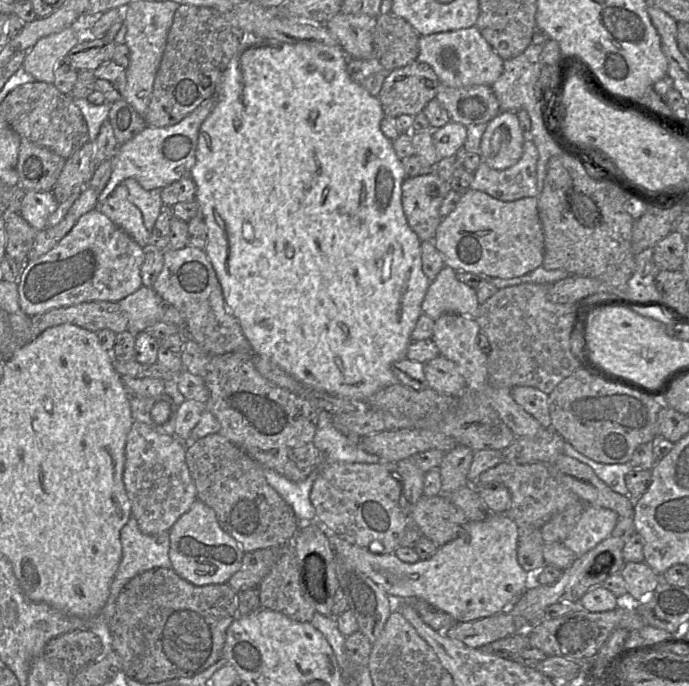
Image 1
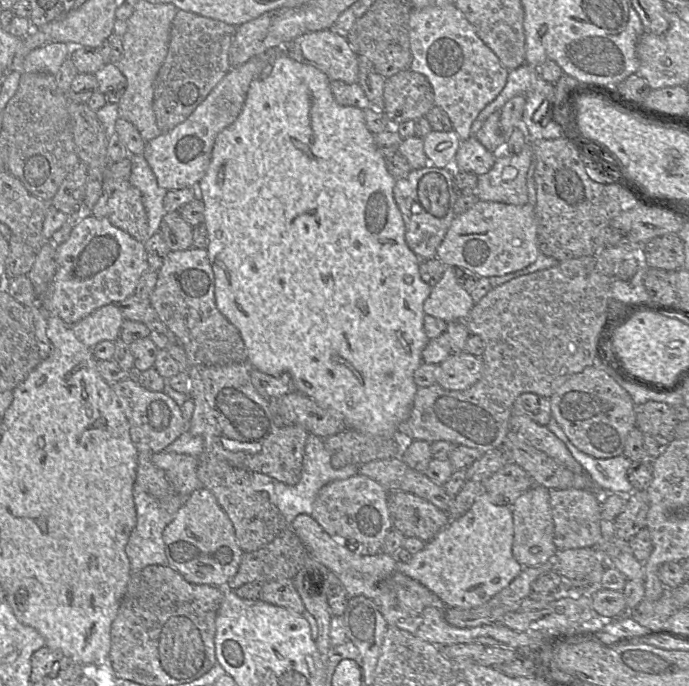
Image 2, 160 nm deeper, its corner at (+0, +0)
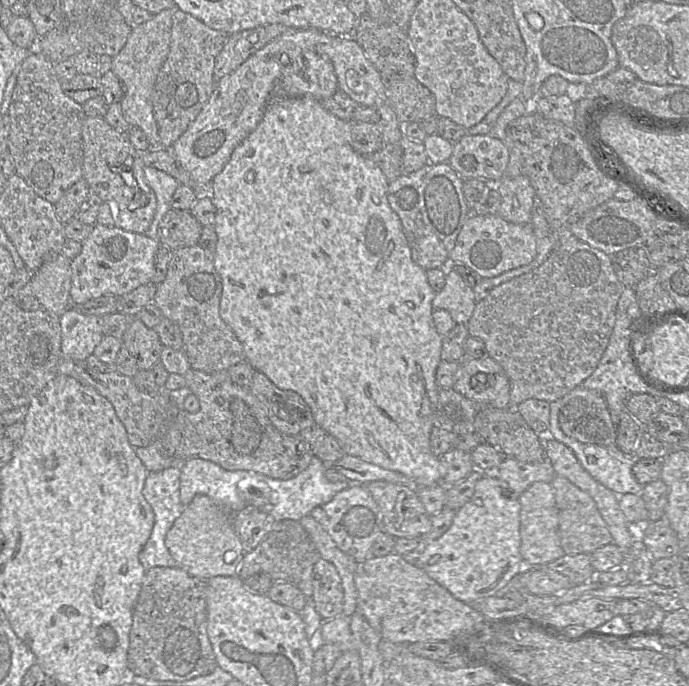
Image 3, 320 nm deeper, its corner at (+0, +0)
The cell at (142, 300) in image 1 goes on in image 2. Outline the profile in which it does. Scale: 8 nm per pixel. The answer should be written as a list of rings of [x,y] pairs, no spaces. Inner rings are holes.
[[[107,304],[70,326],[75,336],[92,349],[101,341],[119,339],[124,317],[117,304]]]

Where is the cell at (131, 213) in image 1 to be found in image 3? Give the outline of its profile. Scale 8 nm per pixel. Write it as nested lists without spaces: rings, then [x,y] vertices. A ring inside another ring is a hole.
[[[86,117],[82,126],[83,178],[90,191],[114,207],[115,226],[136,234],[149,229],[157,200],[144,176],[144,162],[128,137],[123,137],[103,117]]]

